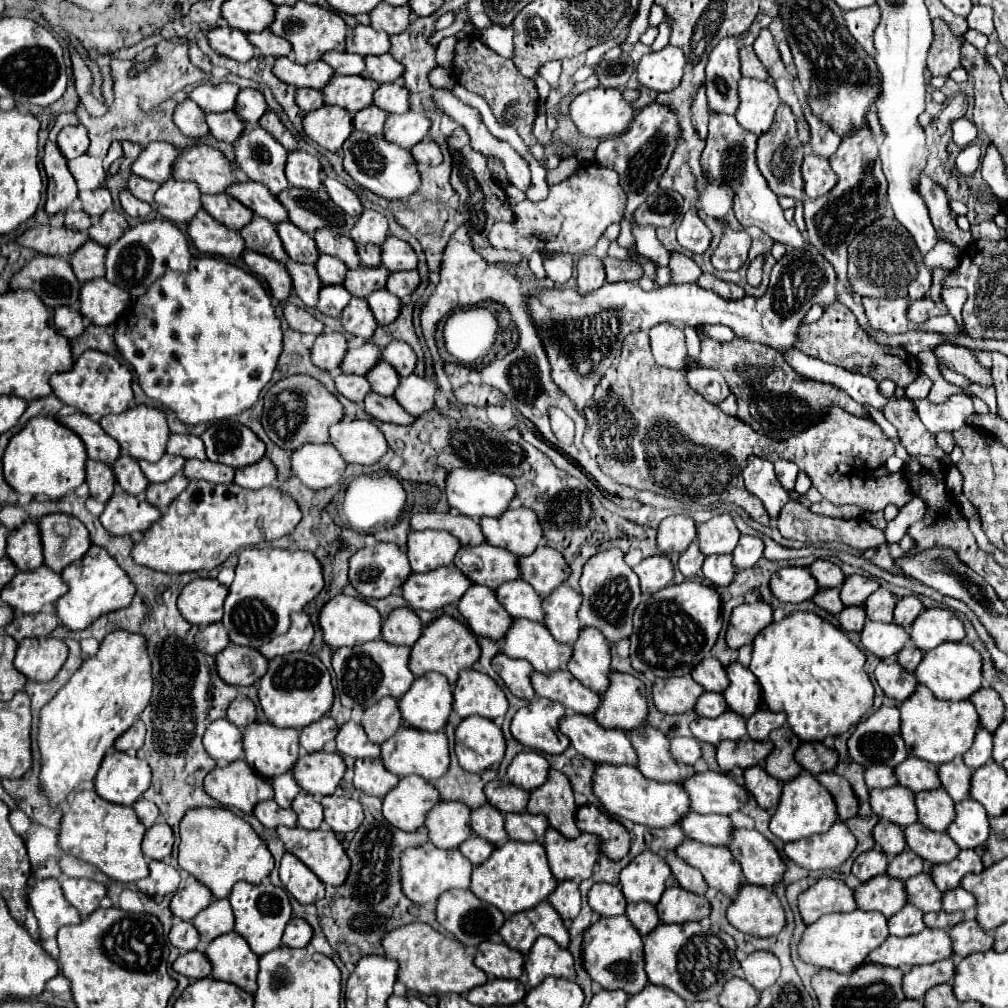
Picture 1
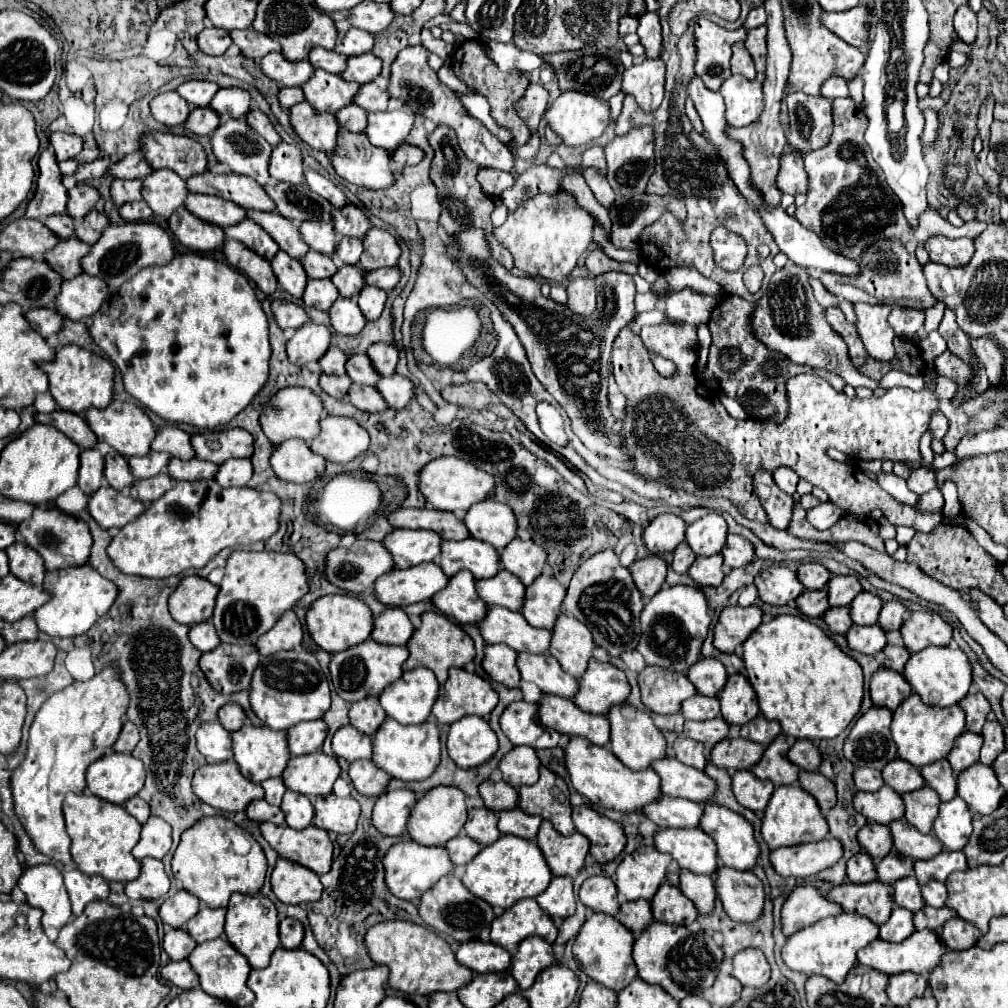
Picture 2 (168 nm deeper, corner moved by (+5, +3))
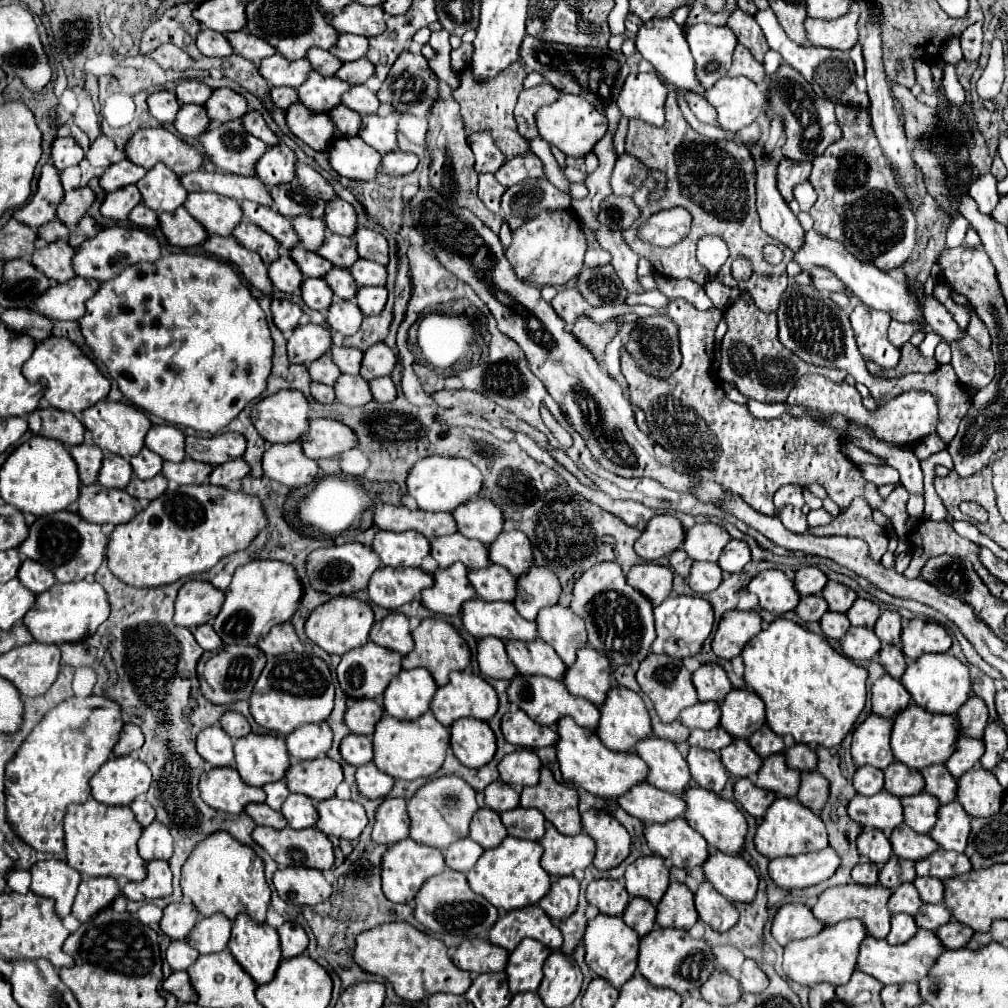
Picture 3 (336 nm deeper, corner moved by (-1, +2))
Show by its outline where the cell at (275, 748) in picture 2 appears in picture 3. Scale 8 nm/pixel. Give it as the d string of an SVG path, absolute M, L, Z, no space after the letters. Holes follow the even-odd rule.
M246 735L234 743L236 771L242 781L252 787L262 787L284 779L288 763L288 751L280 737L276 735Z

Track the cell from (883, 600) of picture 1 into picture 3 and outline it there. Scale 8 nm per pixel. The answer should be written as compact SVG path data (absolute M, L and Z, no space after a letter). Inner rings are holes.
M856 599L854 605L848 609L846 617L850 619L850 623L854 627L870 627L872 629L874 623L878 621L880 613L882 613L882 609L876 603L872 603L868 599Z

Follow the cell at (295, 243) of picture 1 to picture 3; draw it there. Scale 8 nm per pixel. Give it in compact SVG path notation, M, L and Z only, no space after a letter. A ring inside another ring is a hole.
M244 201L242 203L242 213L244 213L244 219L252 221L254 225L260 225L286 251L292 249L294 245L298 245L298 237L296 237L296 231L292 229L290 219L282 217L278 211L274 211L270 207L262 207L262 205L252 203L252 201Z

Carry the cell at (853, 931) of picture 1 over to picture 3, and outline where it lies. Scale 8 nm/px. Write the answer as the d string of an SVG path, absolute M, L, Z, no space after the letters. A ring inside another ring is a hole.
M848 919L848 921L836 923L834 927L822 929L818 935L814 935L810 939L790 941L784 947L784 963L782 963L784 975L806 987L814 987L816 983L844 985L850 981L850 977L856 969L858 947L864 937L866 937L866 929L864 929L862 921Z

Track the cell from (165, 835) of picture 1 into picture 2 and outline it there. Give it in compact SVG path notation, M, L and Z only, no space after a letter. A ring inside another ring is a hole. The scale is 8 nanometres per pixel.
M150 816L148 822L142 826L142 834L138 844L132 850L132 856L136 860L142 860L146 856L150 858L158 858L162 860L166 856L166 852L170 850L172 838L170 838L170 824Z

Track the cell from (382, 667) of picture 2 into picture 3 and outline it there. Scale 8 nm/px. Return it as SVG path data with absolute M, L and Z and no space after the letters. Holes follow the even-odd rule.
M368 641L364 647L348 651L342 655L342 661L336 669L340 689L352 699L364 699L364 697L380 699L386 685L390 683L390 679L400 673L400 659L402 659L402 655L398 655L390 649L384 649L372 641Z

